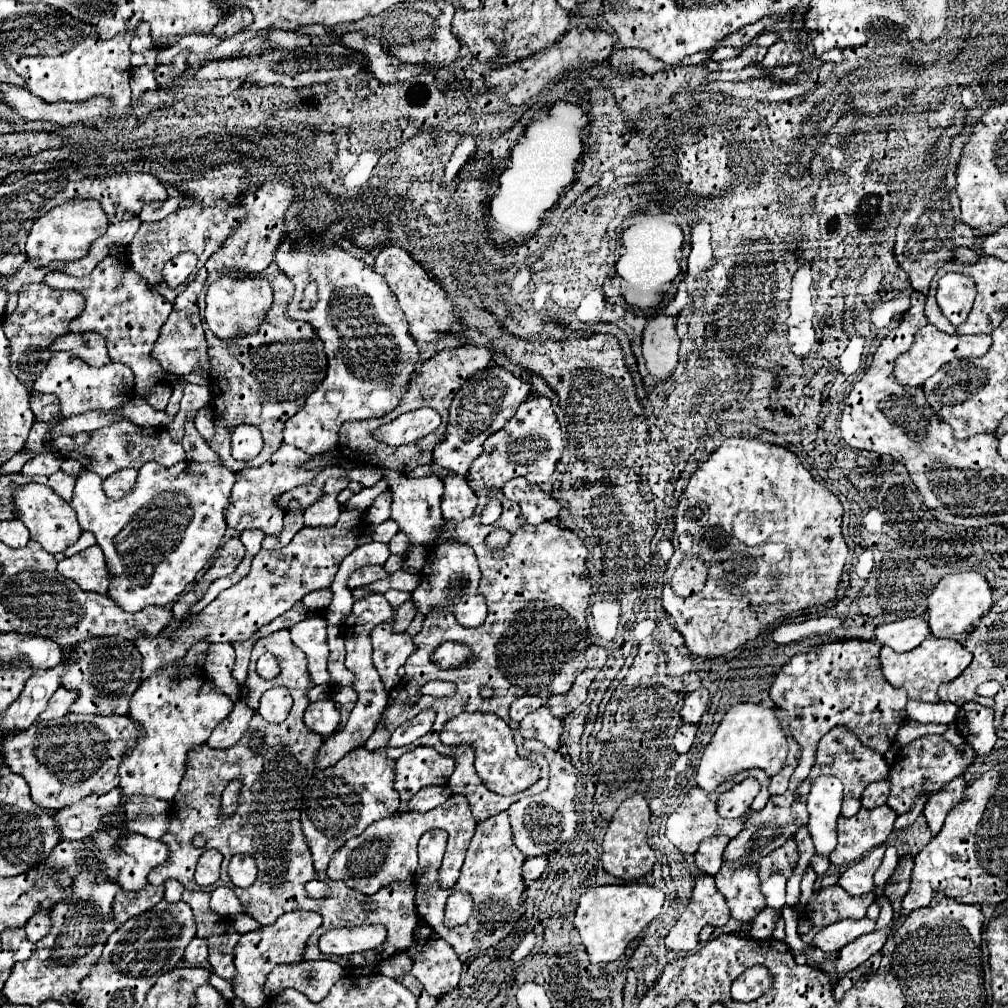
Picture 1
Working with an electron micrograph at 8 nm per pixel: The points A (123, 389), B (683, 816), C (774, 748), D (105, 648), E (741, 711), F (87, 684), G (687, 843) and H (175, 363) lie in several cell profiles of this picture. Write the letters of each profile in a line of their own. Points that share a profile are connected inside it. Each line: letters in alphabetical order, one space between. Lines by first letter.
A
B G
C E
D F
H

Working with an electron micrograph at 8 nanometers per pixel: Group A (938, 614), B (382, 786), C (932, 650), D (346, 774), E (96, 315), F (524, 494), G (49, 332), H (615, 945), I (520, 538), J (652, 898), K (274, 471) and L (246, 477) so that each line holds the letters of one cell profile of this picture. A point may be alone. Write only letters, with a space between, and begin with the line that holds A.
A
B D
C
E
F
G
H J
I
K L

